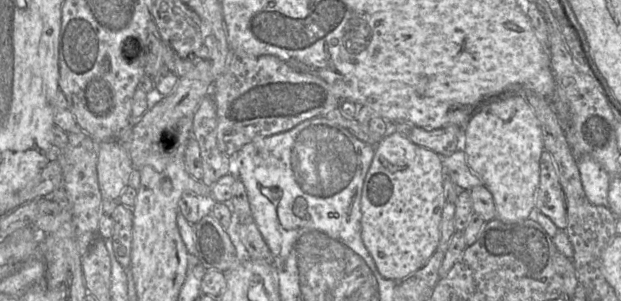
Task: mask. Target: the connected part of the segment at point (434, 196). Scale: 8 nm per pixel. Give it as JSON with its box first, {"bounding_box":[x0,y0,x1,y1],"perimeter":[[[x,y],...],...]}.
{"bounding_box":[361,132,444,281],"perimeter":[[[390,132],[376,145],[375,154],[365,177],[361,193],[361,238],[382,277],[394,281],[402,281],[421,269],[436,252],[440,241],[441,219],[444,207],[444,177],[443,158],[429,149],[414,144],[400,133]]]}

